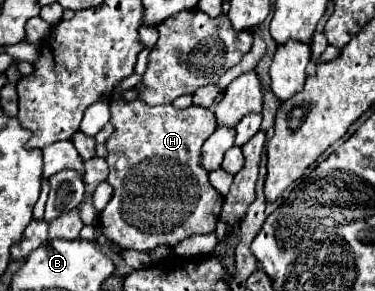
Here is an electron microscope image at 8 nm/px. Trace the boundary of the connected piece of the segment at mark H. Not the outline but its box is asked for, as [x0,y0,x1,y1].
[100,100,224,252]

